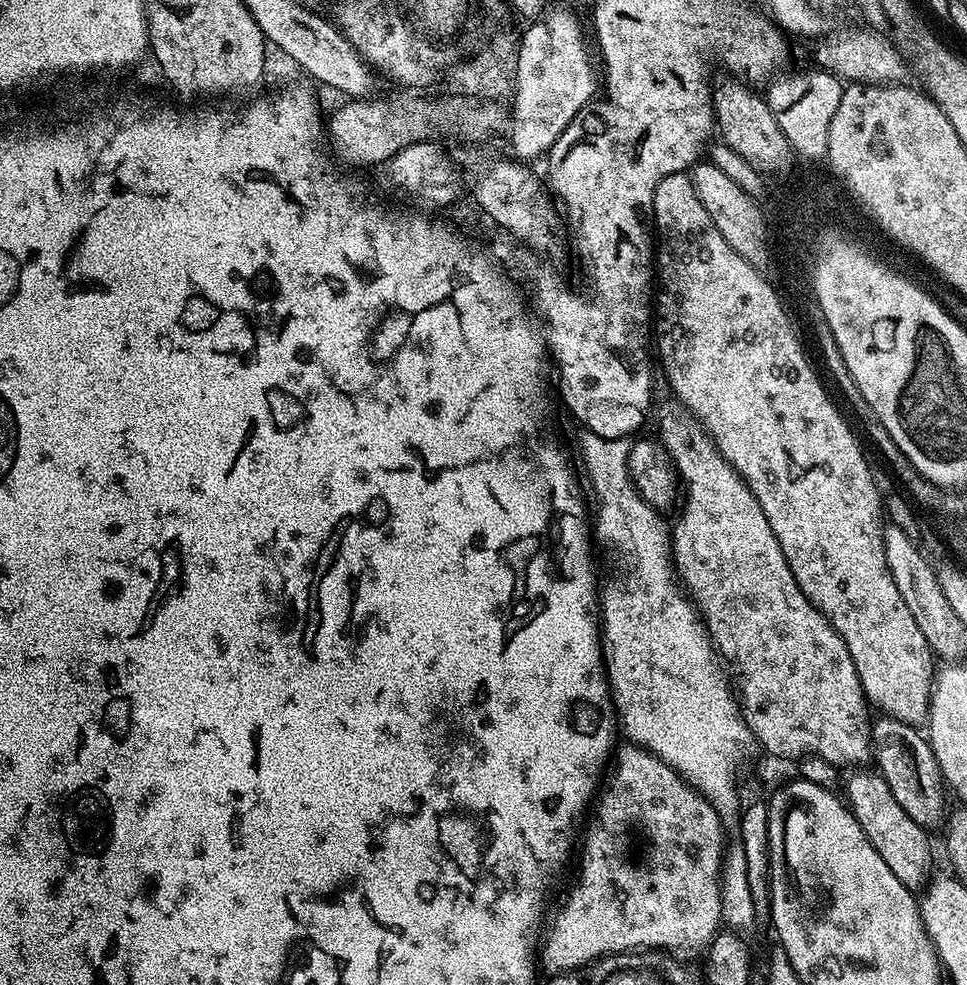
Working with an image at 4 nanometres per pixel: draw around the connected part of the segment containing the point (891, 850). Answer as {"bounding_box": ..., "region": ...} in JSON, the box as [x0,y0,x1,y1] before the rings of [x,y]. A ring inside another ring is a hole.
{"bounding_box":[846,770,932,890],"region":[[[860,770],[857,776],[847,777],[848,796],[846,803],[851,808],[858,826],[866,834],[870,846],[882,854],[882,862],[890,866],[890,871],[894,873],[894,878],[902,882],[902,886],[913,890],[923,889],[929,883],[928,875],[932,872],[932,852],[928,849],[929,833],[898,806],[898,801],[894,799],[894,794],[890,794],[890,786],[886,786],[884,777],[879,774],[868,774]]]}

